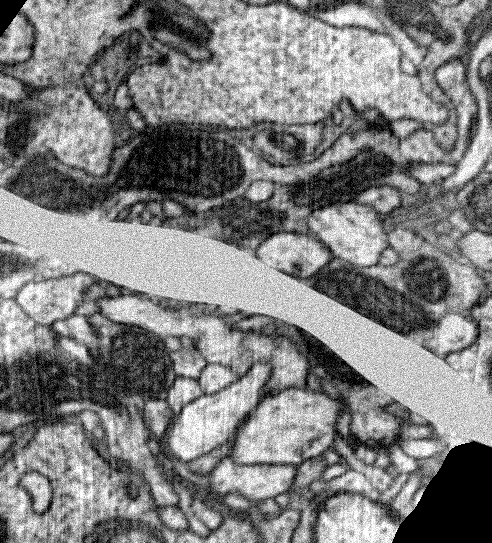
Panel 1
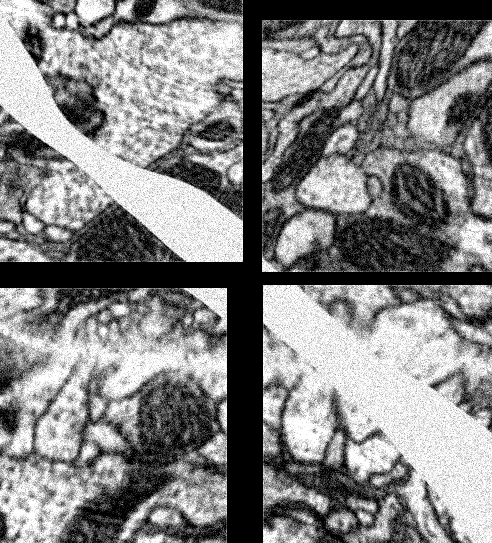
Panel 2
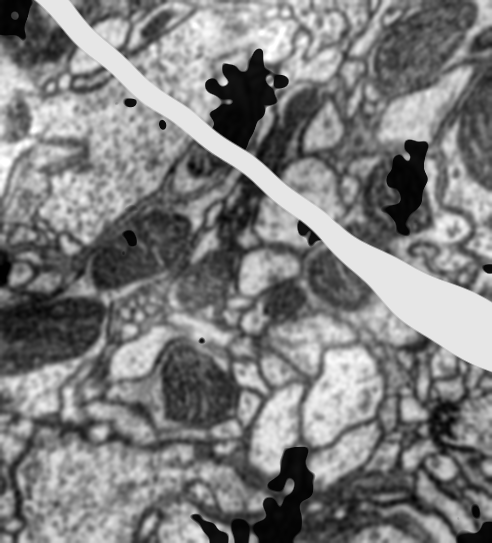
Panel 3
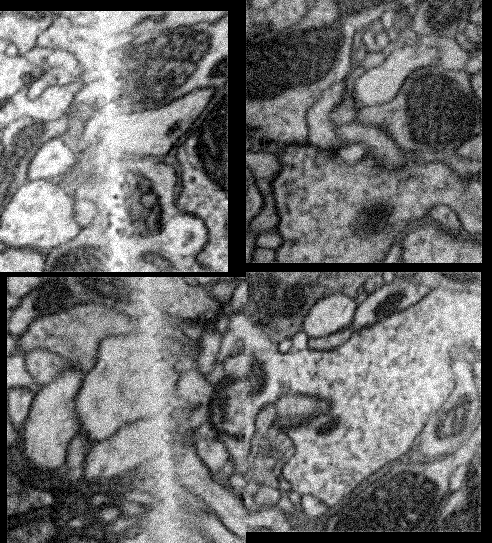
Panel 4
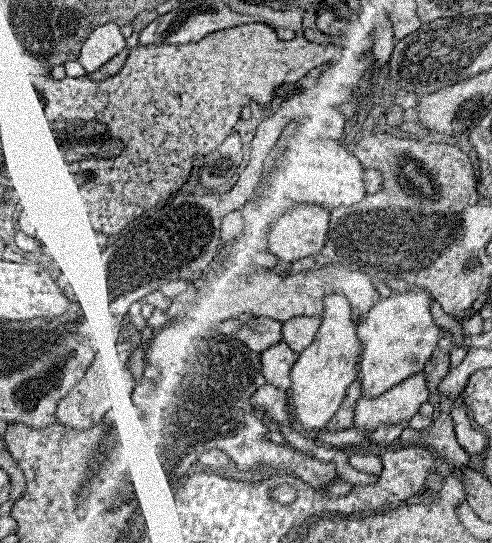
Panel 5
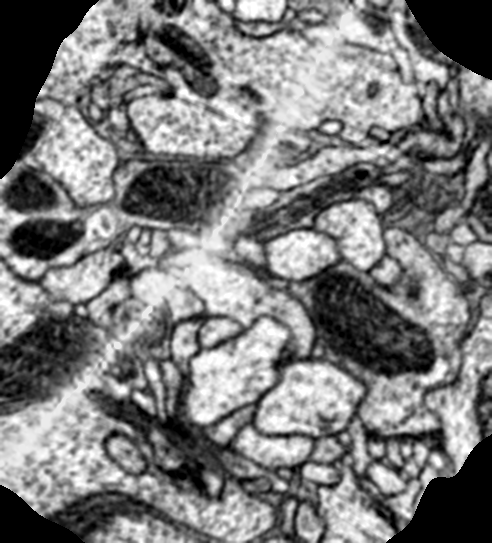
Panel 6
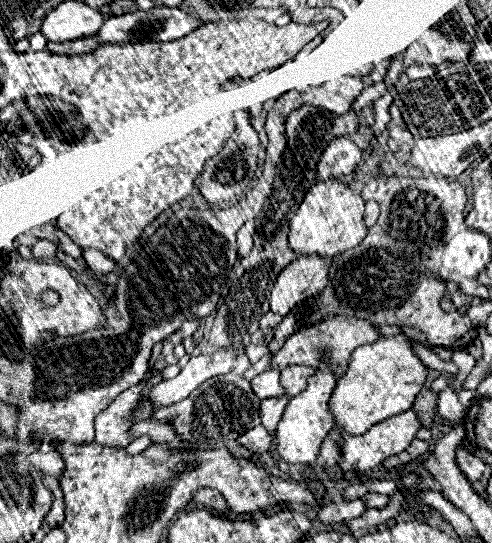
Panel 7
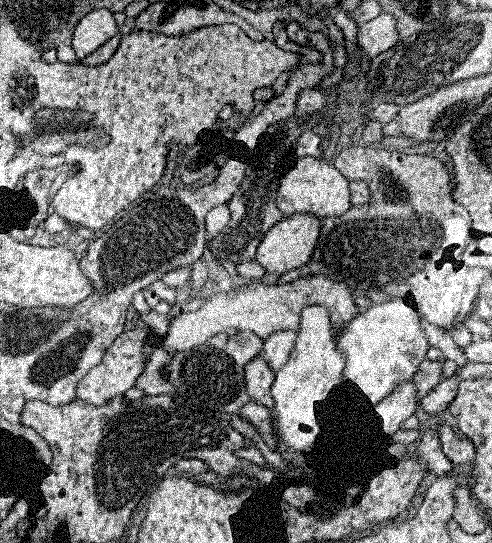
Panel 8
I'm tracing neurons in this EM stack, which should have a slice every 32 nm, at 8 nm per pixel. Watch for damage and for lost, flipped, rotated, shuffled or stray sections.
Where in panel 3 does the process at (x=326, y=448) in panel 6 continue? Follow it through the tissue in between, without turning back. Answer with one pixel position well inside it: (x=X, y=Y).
(x=388, y=413)

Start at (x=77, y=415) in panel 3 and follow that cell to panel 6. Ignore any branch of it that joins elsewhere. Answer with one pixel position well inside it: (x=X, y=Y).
(x=91, y=276)

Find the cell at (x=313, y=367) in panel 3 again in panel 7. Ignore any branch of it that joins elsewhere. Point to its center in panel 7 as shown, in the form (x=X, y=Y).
(x=337, y=338)

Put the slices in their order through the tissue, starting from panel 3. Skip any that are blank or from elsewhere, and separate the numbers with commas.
3, 4, 7, 2, 1, 5, 8, 6

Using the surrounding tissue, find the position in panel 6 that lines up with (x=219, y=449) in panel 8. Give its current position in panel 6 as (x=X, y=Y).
(x=124, y=384)

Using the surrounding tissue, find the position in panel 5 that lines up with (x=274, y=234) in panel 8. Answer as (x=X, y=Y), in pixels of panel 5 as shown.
(x=284, y=221)

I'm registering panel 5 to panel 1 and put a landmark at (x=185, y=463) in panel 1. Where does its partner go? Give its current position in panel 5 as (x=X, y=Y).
(x=322, y=431)

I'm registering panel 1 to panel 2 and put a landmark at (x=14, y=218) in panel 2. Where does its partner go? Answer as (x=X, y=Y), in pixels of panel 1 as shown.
(x=114, y=82)

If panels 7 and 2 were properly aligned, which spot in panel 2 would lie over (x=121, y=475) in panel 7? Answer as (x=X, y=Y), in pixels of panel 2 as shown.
(x=66, y=498)

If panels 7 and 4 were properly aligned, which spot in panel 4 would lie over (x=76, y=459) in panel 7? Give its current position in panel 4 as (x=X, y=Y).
(x=290, y=161)

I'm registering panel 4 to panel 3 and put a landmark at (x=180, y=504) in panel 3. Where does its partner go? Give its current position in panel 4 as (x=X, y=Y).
(x=427, y=232)

